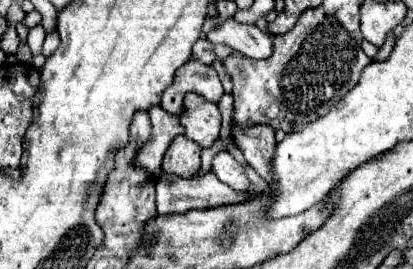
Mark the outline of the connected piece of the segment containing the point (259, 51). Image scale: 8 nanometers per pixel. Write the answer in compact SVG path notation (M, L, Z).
M233 18L229 20L221 20L219 28L211 30L207 34L207 38L213 44L227 44L233 50L241 52L247 58L257 58L257 60L265 60L273 54L273 40L271 36L267 36L263 30L259 30L257 26L247 26L247 24L239 24Z

